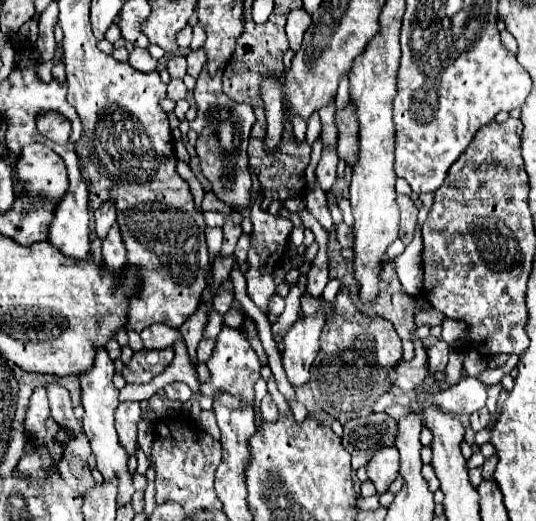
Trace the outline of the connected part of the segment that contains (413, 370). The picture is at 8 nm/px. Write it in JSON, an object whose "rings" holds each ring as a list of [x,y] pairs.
{"rings":[[[423,325],[416,329],[415,339],[413,344],[415,346],[415,357],[411,361],[399,361],[387,375],[389,383],[399,387],[405,393],[413,393],[419,383],[423,381],[425,375],[425,363],[427,363],[427,353],[423,349],[422,340],[430,335],[430,326]]]}

